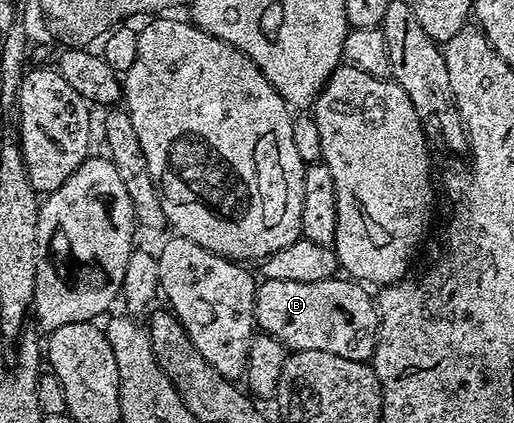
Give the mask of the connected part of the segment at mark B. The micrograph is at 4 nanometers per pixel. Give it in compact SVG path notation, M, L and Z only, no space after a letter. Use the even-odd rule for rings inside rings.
M333 278L322 282L278 282L261 279L254 302L256 328L261 333L274 337L285 349L294 352L327 350L330 354L338 354L338 358L371 361L372 352L376 349L376 328L380 325L373 297L368 297L369 289L363 283L351 278L340 279Z

